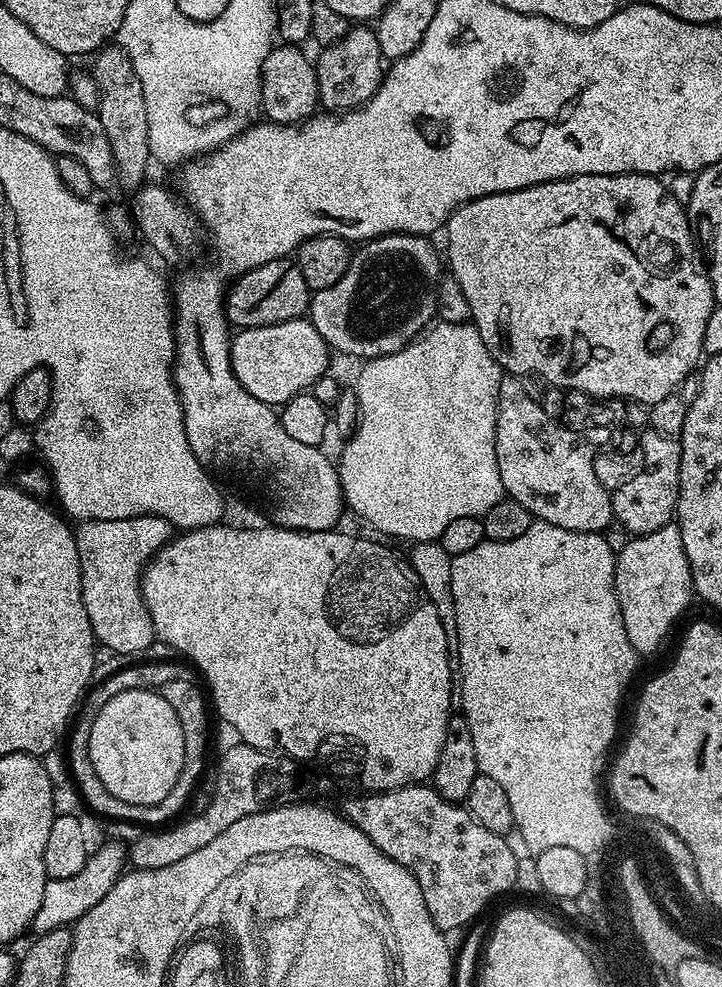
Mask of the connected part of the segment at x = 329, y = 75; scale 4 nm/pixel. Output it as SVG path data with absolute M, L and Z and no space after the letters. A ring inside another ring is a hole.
M352 26L338 42L321 47L320 57L315 57L316 77L318 78L319 107L332 114L349 112L351 108L360 108L380 89L380 82L384 79L386 61L382 54L382 46L378 46L375 31L368 26Z

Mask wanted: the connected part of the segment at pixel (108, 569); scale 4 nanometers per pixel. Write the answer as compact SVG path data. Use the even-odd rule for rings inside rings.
M161 516L85 520L75 533L82 574L82 602L99 647L109 648L112 654L140 654L157 639L144 596L140 593L140 578L149 560L173 539L172 523Z

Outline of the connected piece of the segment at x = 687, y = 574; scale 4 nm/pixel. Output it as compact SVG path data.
M668 523L666 526L662 526L658 530L654 530L650 534L645 536L632 536L629 539L629 544L624 549L619 549L616 552L616 597L620 603L620 609L622 610L622 622L626 626L626 638L630 638L630 646L641 657L648 656L651 652L656 652L660 648L660 643L668 636L668 631L676 624L676 619L684 612L684 607L687 606L691 600L694 600L694 589L692 587L692 571L690 570L690 562L686 558L686 550L682 546L682 534L675 523Z

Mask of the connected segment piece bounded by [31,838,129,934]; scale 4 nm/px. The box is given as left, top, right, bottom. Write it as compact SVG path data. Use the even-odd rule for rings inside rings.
M105 839L100 850L88 854L86 866L78 870L71 878L49 880L42 890L42 906L38 906L38 914L34 914L31 931L39 934L58 930L65 926L75 925L90 910L90 906L98 906L106 894L110 894L110 886L118 882L126 871L129 863L128 848L120 840ZM125 864L125 865L124 865Z

